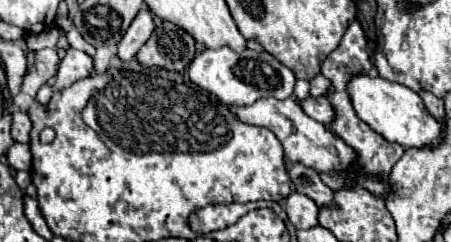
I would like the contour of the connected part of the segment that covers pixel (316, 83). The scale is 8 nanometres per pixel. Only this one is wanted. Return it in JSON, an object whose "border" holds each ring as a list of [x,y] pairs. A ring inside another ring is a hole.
{"border":[[[317,75],[317,77],[311,79],[309,83],[311,83],[311,95],[313,95],[313,97],[323,97],[323,95],[327,95],[329,89],[331,89],[331,81],[329,81],[327,77],[323,77],[323,75]]]}

